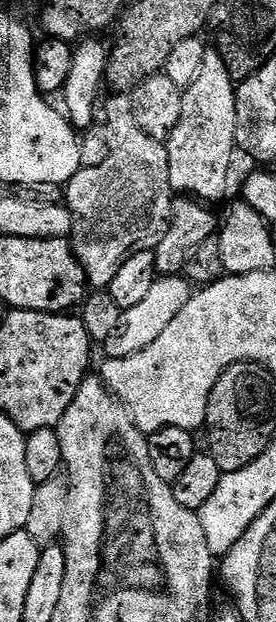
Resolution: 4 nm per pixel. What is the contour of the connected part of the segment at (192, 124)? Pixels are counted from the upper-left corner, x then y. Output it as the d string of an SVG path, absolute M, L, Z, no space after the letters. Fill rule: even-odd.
M208 48L201 71L183 91L182 116L166 139L173 191L205 204L216 204L228 194L228 173L236 154L240 121L236 111L236 88L231 71L219 49Z

